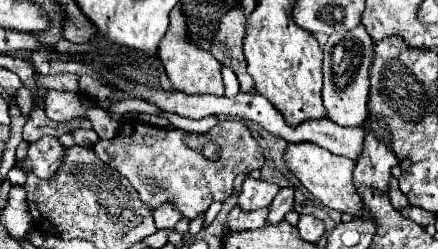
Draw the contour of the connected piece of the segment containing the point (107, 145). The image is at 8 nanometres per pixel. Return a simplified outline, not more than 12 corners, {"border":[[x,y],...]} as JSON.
{"border":[[125,119],[97,157],[185,219],[265,163],[245,121],[219,121],[219,161],[179,129]]}

